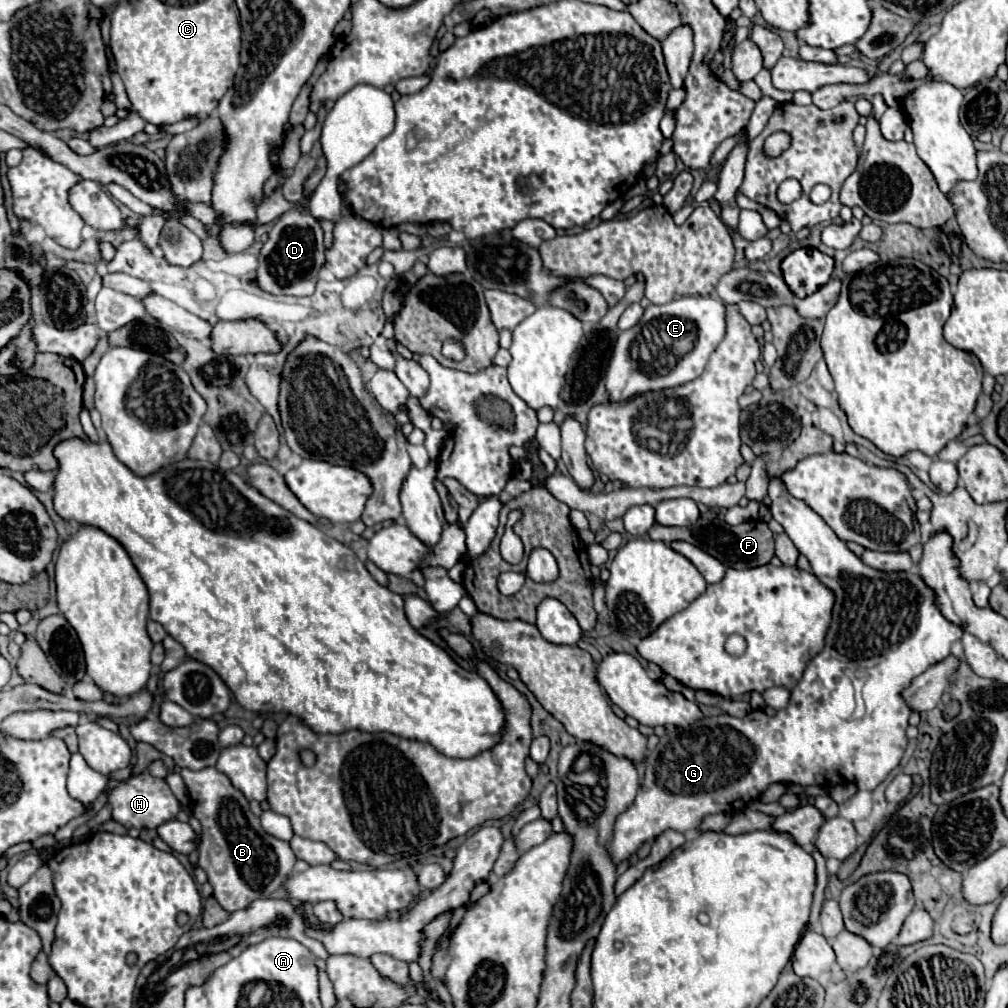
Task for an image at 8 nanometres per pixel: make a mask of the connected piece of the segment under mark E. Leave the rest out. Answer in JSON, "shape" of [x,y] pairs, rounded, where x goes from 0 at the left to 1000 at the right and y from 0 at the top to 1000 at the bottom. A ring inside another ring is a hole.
{"shape":[[[674,295],[660,303],[644,303],[636,318],[614,330],[600,370],[606,400],[626,400],[646,390],[680,382],[695,372],[705,350],[719,332],[719,303],[711,295]]]}

